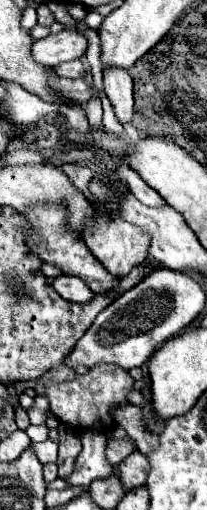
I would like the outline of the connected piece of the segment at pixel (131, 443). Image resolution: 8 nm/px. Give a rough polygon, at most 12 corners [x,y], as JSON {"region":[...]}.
{"region":[[110,437],[106,457],[118,465],[136,449],[136,441]]}

